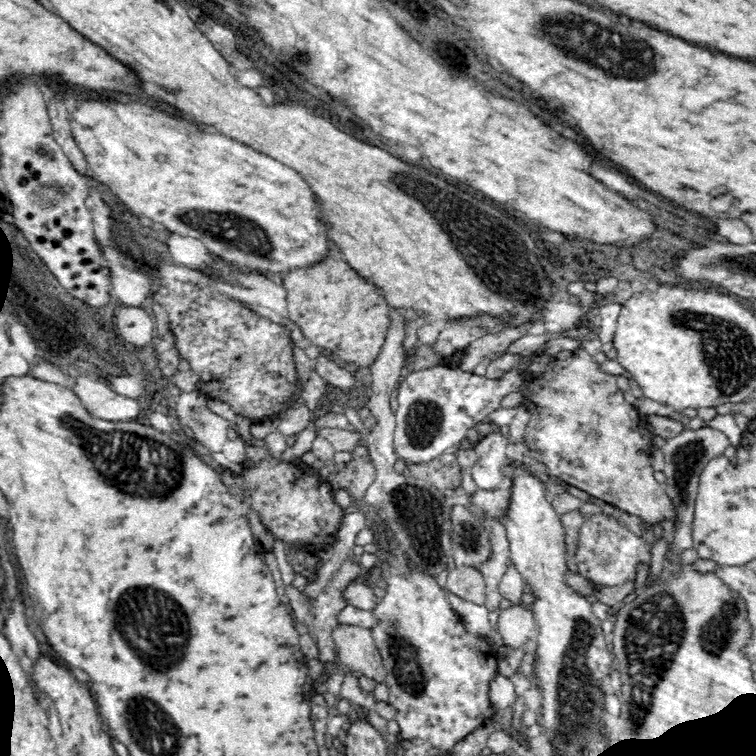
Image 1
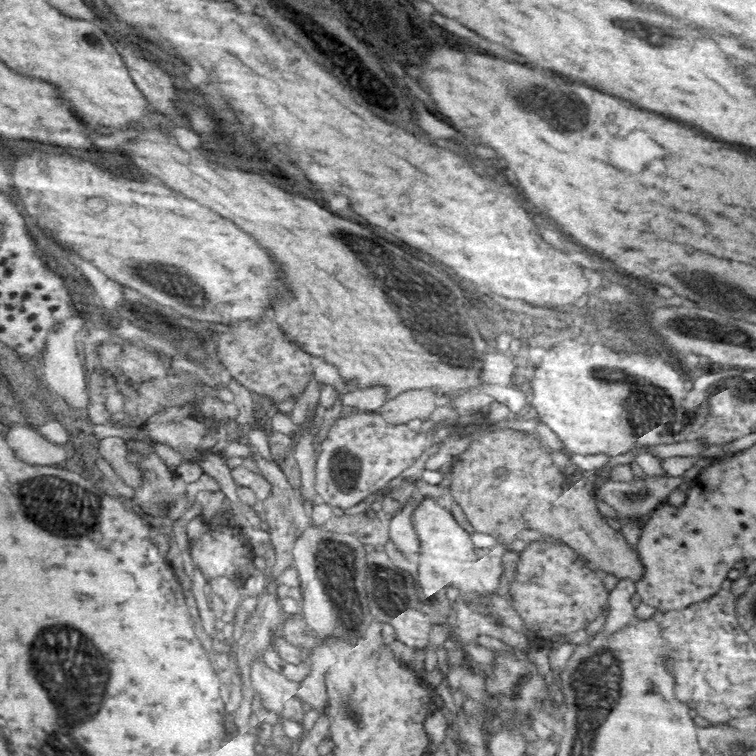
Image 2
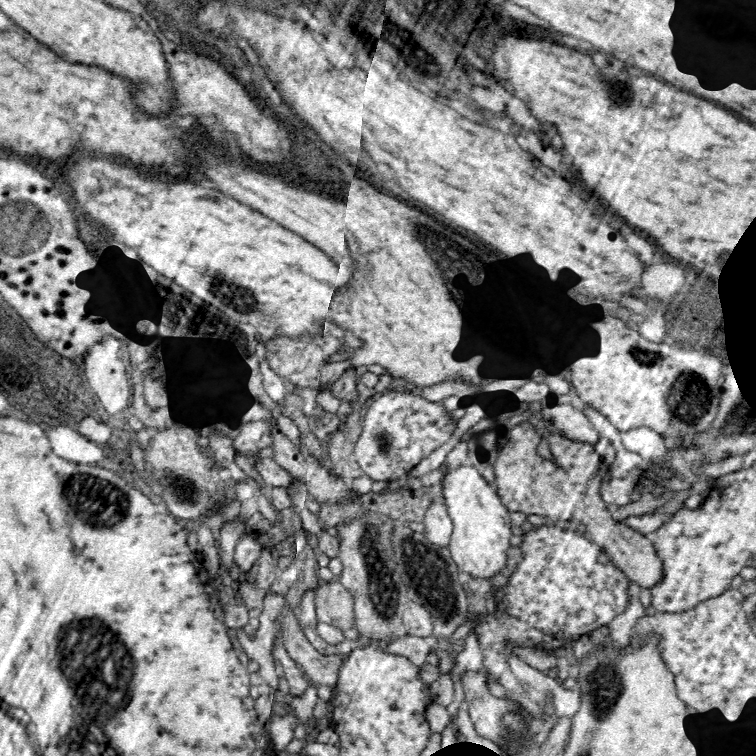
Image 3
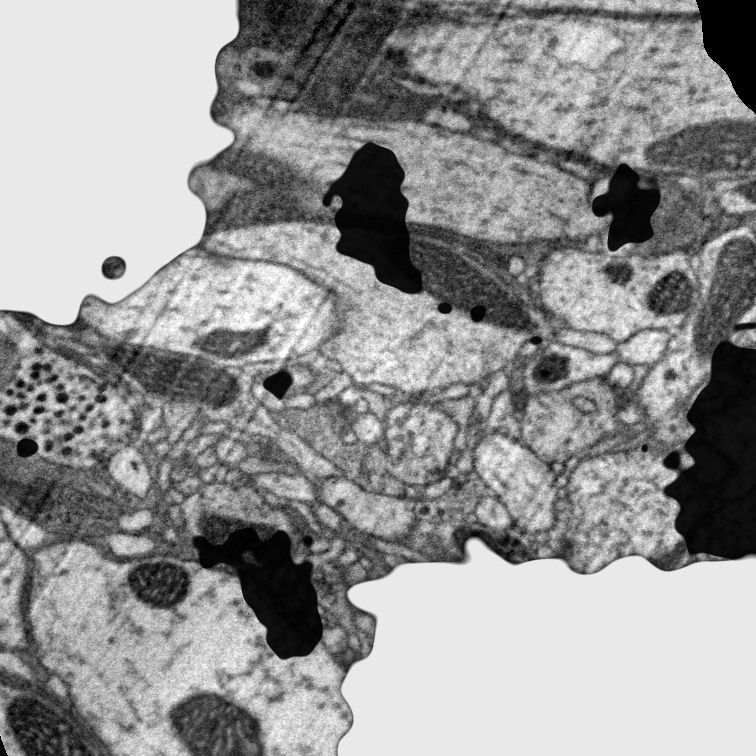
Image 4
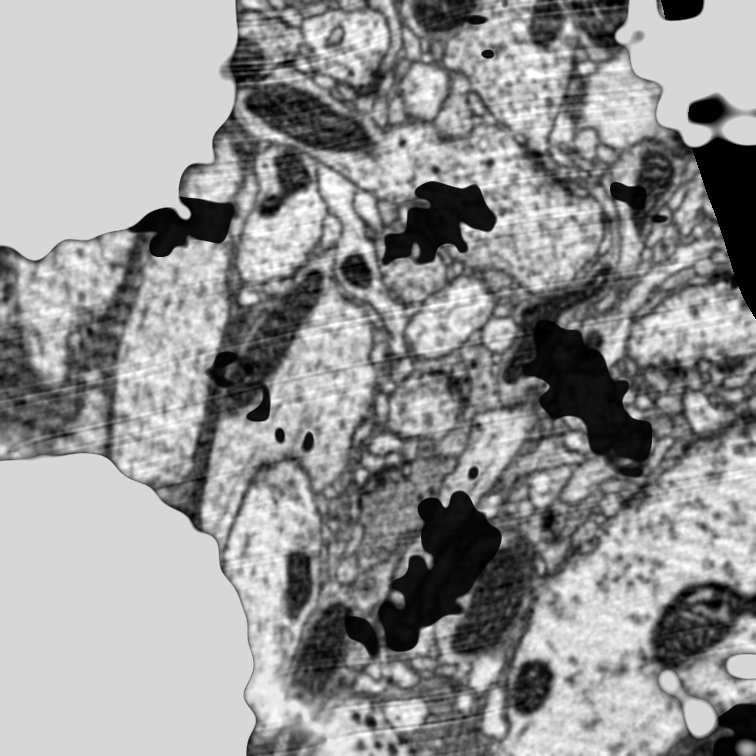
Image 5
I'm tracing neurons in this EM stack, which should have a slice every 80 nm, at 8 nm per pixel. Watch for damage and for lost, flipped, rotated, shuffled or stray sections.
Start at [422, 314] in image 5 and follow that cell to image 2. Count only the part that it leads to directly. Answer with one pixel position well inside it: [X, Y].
[448, 569]

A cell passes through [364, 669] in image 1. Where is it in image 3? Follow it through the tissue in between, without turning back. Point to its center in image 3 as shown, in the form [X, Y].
[322, 671]

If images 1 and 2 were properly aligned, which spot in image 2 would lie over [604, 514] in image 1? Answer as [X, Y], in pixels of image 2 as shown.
[550, 554]

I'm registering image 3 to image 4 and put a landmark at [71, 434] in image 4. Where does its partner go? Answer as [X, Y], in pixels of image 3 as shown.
[70, 327]

